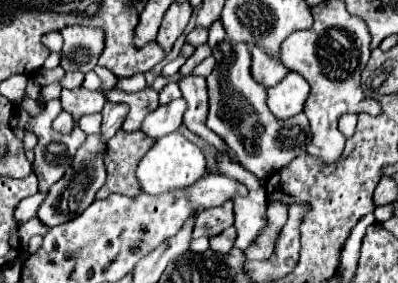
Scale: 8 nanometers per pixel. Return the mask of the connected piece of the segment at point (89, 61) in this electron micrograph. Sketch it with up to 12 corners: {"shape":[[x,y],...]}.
{"shape":[[62,30],[64,70],[92,70],[104,44],[102,30]]}

